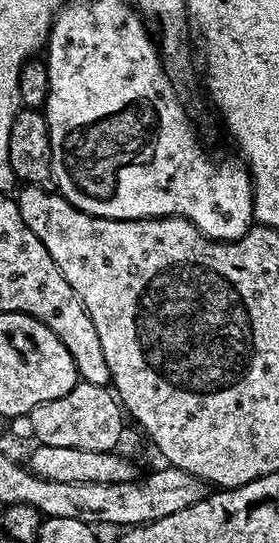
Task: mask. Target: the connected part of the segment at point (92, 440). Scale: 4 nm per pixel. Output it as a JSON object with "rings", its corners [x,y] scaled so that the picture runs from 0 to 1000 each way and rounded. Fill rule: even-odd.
{"rings":[[[280,702],[276,711],[240,722],[240,729],[211,729],[211,737],[168,737],[129,748],[104,764],[111,781],[125,786],[125,808],[143,820],[326,825],[394,832],[423,827],[441,750],[391,711]]]}

